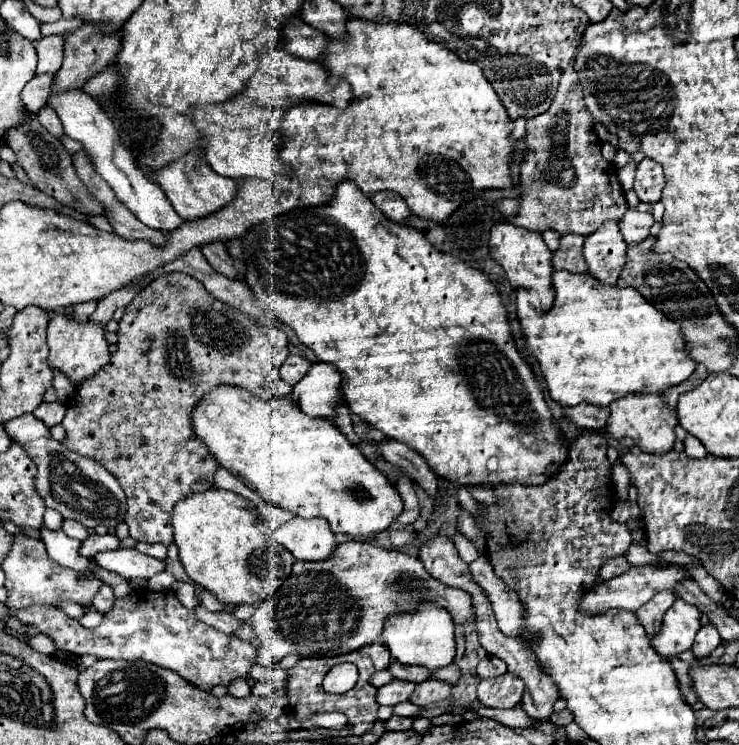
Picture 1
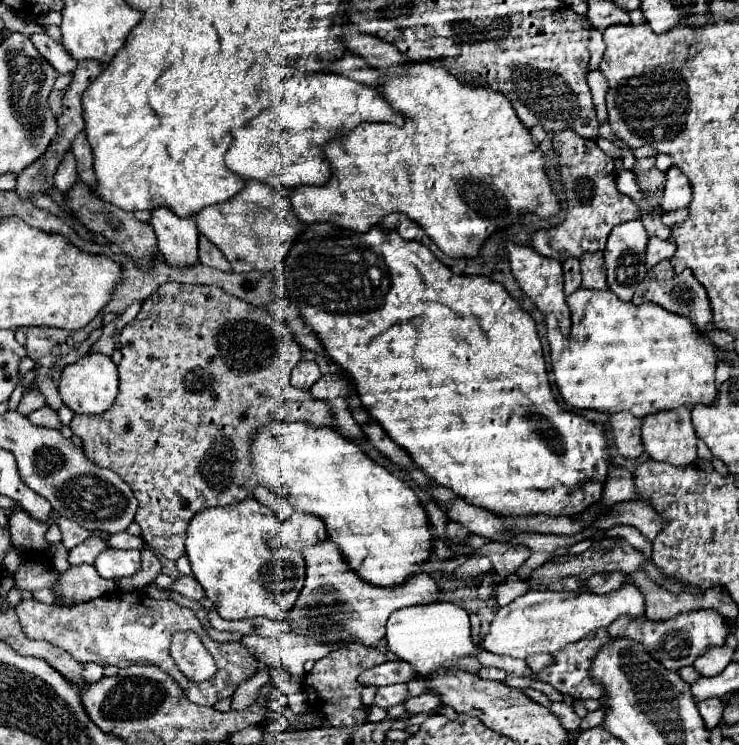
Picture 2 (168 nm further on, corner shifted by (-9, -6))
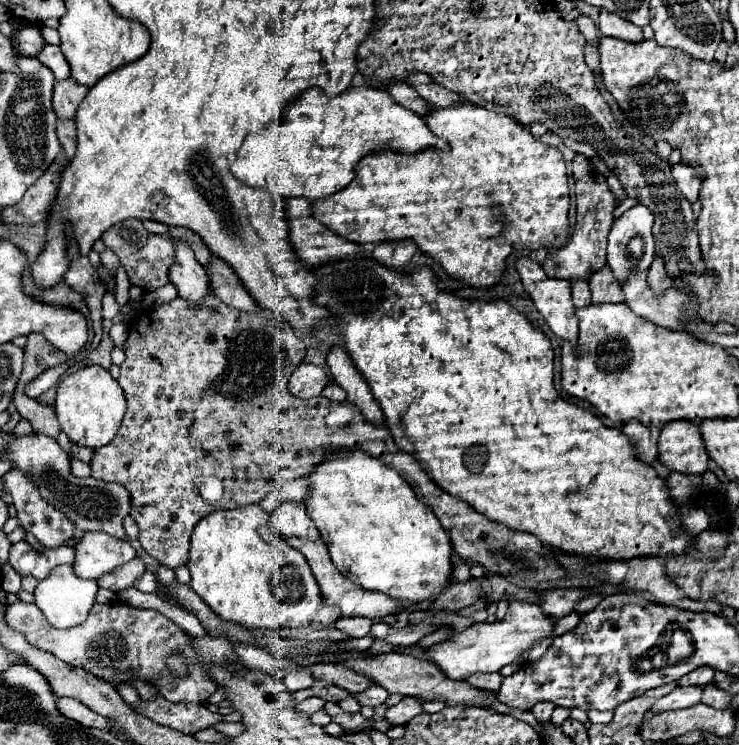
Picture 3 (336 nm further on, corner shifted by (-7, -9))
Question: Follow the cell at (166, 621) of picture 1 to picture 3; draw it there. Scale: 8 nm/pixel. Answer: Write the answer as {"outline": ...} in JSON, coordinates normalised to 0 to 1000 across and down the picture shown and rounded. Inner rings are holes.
{"outline":[[[23,805],[20,811],[9,813],[7,830],[15,843],[28,848],[39,859],[39,864],[74,878],[88,891],[110,894],[145,915],[164,918],[172,910],[188,910],[194,915],[207,918],[210,913],[218,932],[229,942],[261,945],[277,945],[280,937],[296,926],[296,918],[277,899],[280,891],[269,886],[269,875],[261,867],[261,854],[248,848],[234,832],[221,827],[215,819],[180,816],[172,808],[161,805],[147,811],[129,808],[112,838],[91,846],[77,846],[61,832],[50,811],[34,811]],[[234,870],[245,870],[256,889],[256,907],[248,913],[231,907],[231,902],[223,894],[223,886]]]}

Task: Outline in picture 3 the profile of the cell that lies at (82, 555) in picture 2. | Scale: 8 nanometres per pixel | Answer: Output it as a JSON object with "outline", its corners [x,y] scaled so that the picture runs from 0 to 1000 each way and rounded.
{"outline":[[[23,728],[15,733],[12,741],[12,757],[18,760],[18,765],[28,773],[45,773],[50,779],[61,779],[74,760],[99,754],[101,754],[99,733],[64,736],[61,741],[50,741],[37,728]]]}

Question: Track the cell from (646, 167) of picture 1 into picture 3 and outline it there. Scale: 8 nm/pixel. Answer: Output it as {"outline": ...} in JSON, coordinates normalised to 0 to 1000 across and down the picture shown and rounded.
{"outline":[[[913,220],[908,223],[908,231],[911,231],[911,239],[922,255],[922,260],[932,268],[932,271],[940,271],[946,266],[946,247],[949,247],[949,234],[938,231],[938,226],[932,226],[930,220]]]}

